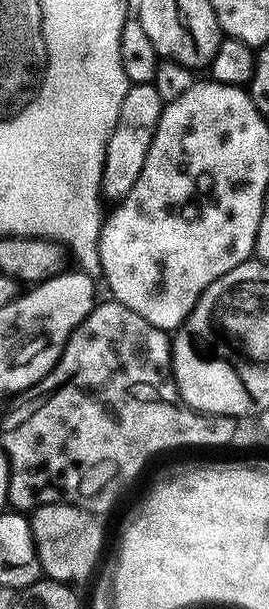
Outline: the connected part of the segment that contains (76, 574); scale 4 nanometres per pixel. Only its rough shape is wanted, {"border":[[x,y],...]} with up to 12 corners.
{"border":[[40,504],[29,516],[42,573],[85,580],[105,548],[88,508]]}

